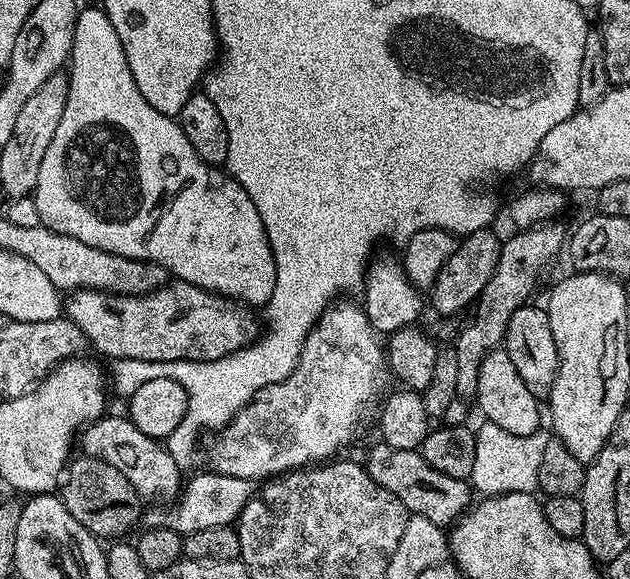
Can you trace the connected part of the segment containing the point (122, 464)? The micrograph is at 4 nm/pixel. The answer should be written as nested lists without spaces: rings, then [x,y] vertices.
[[[98,417],[86,426],[81,433],[82,452],[89,457],[96,457],[121,471],[125,479],[139,493],[140,498],[152,497],[152,502],[167,503],[178,498],[185,477],[177,463],[173,463],[173,455],[169,455],[166,444],[162,440],[145,435],[145,431],[137,431],[130,417]]]

